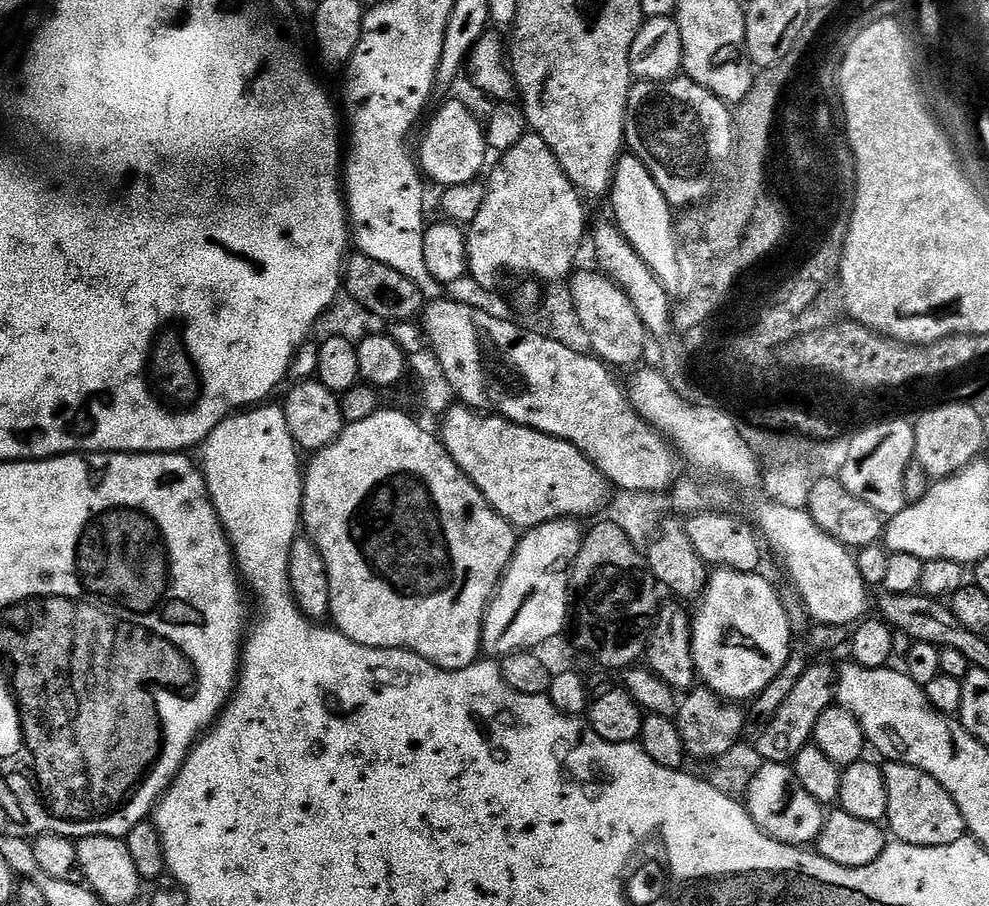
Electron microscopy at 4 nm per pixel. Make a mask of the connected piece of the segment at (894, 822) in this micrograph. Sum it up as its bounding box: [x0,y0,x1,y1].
[890,770,968,848]

